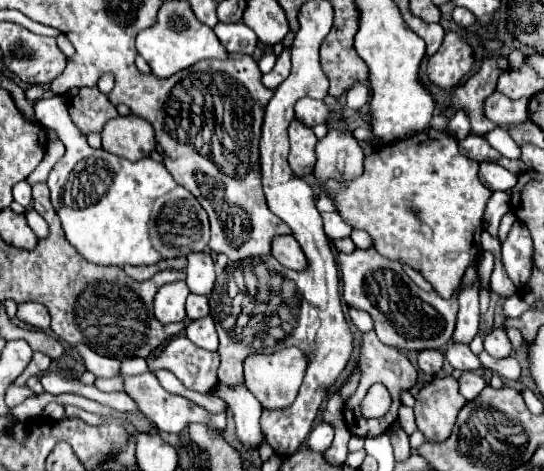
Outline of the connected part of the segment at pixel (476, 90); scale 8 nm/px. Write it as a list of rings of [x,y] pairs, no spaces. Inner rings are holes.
[[[502,56],[486,58],[482,62],[482,68],[476,74],[472,74],[462,86],[458,86],[454,90],[454,94],[452,94],[454,110],[466,108],[470,122],[472,122],[472,134],[488,134],[490,130],[496,128],[496,124],[492,124],[488,118],[484,118],[482,104],[490,94],[494,94],[498,76],[508,70],[510,70],[510,66],[508,66],[506,58],[502,58]]]

